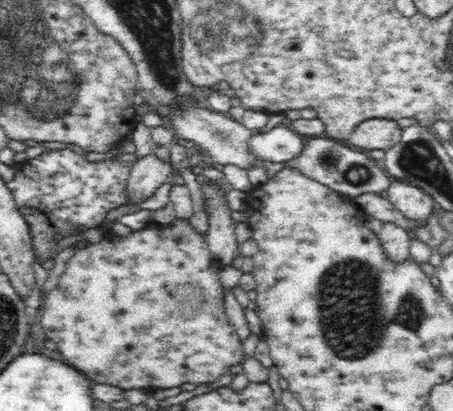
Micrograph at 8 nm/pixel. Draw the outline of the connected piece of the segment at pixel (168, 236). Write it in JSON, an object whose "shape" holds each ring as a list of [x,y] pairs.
{"shape":[[[176,218],[163,228],[145,228],[131,231],[128,236],[120,237],[109,234],[100,242],[79,249],[65,263],[63,271],[56,288],[42,296],[41,325],[45,335],[56,343],[58,351],[64,359],[73,365],[78,371],[82,371],[92,382],[116,386],[123,390],[138,390],[144,388],[170,388],[181,387],[186,383],[204,385],[214,383],[222,376],[236,370],[245,359],[243,342],[236,335],[232,322],[228,321],[224,312],[224,285],[220,282],[220,261],[209,252],[206,237],[196,231],[188,219]]]}

